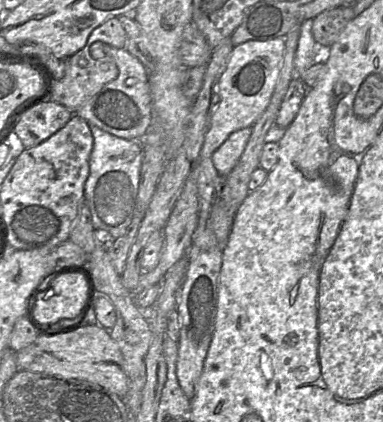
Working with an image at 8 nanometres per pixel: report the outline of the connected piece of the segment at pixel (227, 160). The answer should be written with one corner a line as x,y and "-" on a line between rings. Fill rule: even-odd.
252,126
237,130
212,154
218,174
225,178
237,164
252,133

